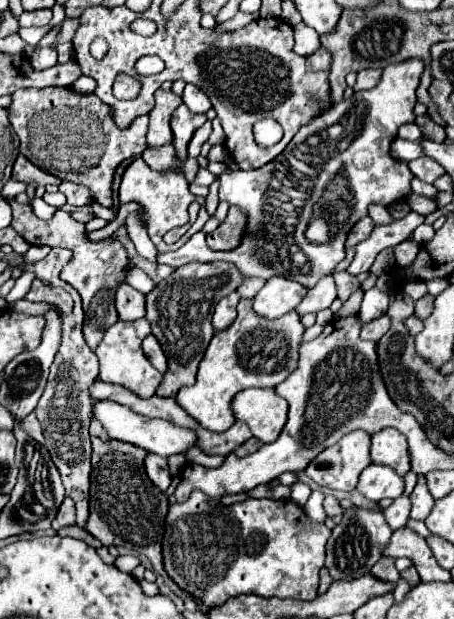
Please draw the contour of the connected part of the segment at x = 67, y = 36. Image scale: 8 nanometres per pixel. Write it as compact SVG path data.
M64 19L62 27L60 27L60 33L56 37L56 45L58 43L70 43L76 35L76 29L78 29L78 19Z

